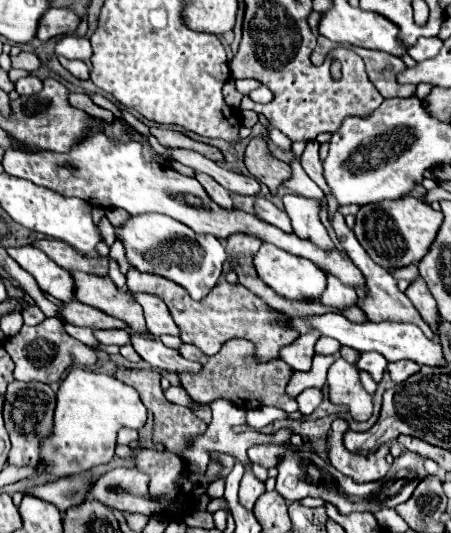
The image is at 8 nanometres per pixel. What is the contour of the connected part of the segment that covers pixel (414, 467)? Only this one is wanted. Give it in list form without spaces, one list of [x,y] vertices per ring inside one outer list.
[[[300,452],[300,456],[288,456],[284,464],[278,468],[278,480],[276,480],[276,492],[286,502],[296,502],[306,496],[318,496],[330,504],[334,504],[340,512],[350,514],[350,512],[378,512],[380,508],[396,508],[398,504],[406,502],[414,488],[428,476],[424,468],[424,458],[420,458],[414,452],[402,452],[400,458],[396,458],[388,470],[388,474],[382,480],[368,482],[368,484],[358,484],[352,478],[336,472],[328,462],[324,462],[318,454],[312,452]]]

